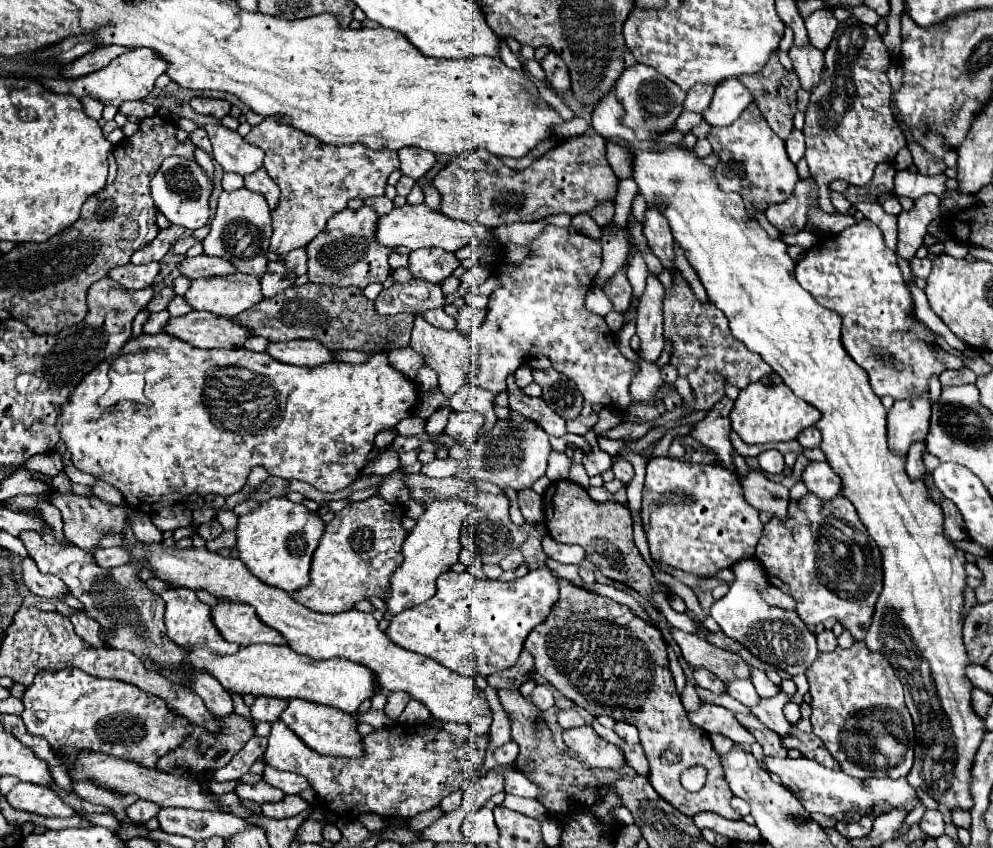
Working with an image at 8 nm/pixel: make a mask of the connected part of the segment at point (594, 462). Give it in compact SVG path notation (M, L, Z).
M591 429L585 434L585 438L591 446L591 451L582 457L582 465L584 465L586 473L590 477L594 477L594 475L600 475L602 471L612 467L612 457L600 449L597 435Z

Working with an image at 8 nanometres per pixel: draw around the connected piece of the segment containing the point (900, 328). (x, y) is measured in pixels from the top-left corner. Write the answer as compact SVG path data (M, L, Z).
M868 219L844 229L840 235L836 235L834 239L828 239L828 243L824 245L814 245L810 251L806 251L804 259L796 265L796 279L798 283L826 309L832 309L836 311L840 317L842 317L842 343L844 343L844 349L848 351L848 355L868 373L870 377L870 385L874 389L876 395L890 395L894 399L912 399L914 395L920 395L920 393L926 393L928 391L928 379L934 375L934 373L942 373L946 367L936 359L936 351L940 351L940 347L934 343L934 331L930 331L922 321L918 321L914 317L914 303L912 303L912 297L910 297L910 291L906 289L904 285L904 279L902 279L902 273L898 269L898 263L896 263L896 253L890 251L886 245L884 245L884 239L882 239L882 231L870 223Z

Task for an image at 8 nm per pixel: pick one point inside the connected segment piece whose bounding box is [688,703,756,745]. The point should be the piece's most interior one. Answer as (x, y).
(713, 719)

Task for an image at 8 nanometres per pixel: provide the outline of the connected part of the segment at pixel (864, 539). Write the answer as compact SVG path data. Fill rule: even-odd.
M806 493L806 495L800 497L800 499L790 499L786 523L778 523L778 519L770 519L770 521L764 525L764 533L762 533L760 541L758 541L754 559L758 559L760 565L764 567L770 585L774 585L774 587L778 587L778 589L782 589L782 591L786 591L788 595L794 597L794 601L796 601L796 611L798 611L800 619L802 619L806 625L812 627L812 625L824 623L826 619L834 617L846 631L850 631L850 635L854 637L854 641L864 641L866 631L868 631L868 627L870 627L870 619L872 619L872 615L874 615L874 603L876 603L876 599L878 599L878 595L880 595L880 591L882 591L882 557L880 557L880 549L876 547L874 539L870 539L866 527L864 527L862 521L858 519L858 513L856 513L854 505L850 505L848 499L844 499L842 495L838 495L838 497L834 497L832 501L826 501L826 503L824 503L824 501L816 499L812 493Z

